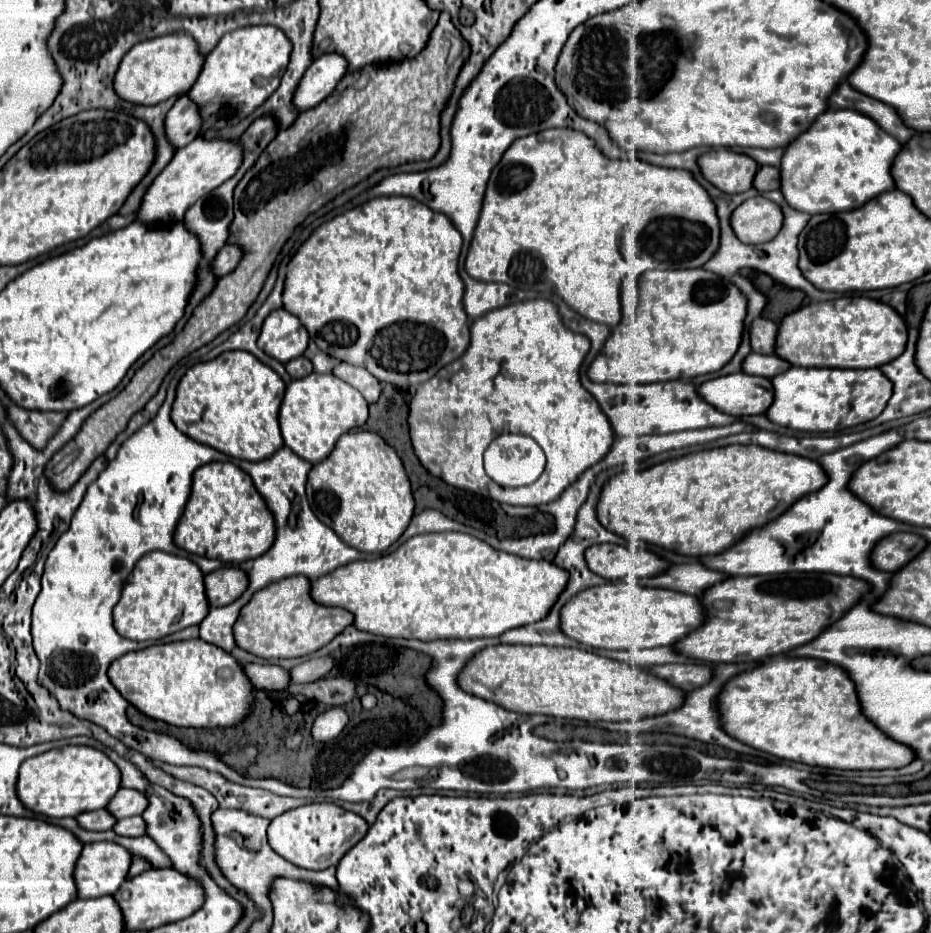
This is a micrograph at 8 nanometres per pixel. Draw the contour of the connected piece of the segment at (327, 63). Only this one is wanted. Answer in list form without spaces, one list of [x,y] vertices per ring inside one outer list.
[[[322,54],[304,72],[294,92],[294,108],[298,112],[310,110],[332,94],[336,84],[346,74],[346,60],[338,54]]]

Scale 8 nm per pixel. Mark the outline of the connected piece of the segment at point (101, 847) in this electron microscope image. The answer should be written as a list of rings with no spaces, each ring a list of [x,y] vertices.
[[[114,842],[84,844],[74,866],[78,898],[100,898],[114,894],[126,880],[132,856]]]

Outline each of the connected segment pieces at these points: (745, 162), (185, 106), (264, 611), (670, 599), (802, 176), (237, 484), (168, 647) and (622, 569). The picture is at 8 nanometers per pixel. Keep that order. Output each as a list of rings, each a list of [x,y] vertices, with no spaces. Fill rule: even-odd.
[[[726,148],[702,154],[698,166],[702,176],[726,194],[738,194],[752,188],[754,174],[758,172],[758,164],[750,156]]]
[[[182,96],[174,102],[174,106],[168,110],[164,118],[166,138],[174,148],[182,148],[198,136],[200,124],[202,120],[200,120],[196,104],[190,102],[188,96]]]
[[[290,576],[258,590],[240,610],[234,624],[236,646],[260,658],[300,658],[326,646],[336,634],[352,624],[352,614],[344,608],[328,608],[314,604],[310,598],[310,580]]]
[[[614,582],[586,588],[572,596],[560,610],[562,634],[584,646],[604,650],[672,646],[680,638],[684,638],[684,634],[696,630],[702,620],[702,604],[696,596],[664,588],[646,588],[636,582]]]
[[[826,110],[814,124],[784,148],[780,176],[786,202],[806,214],[844,212],[874,196],[894,190],[890,166],[900,144],[874,120],[854,110]]]
[[[208,462],[192,474],[190,498],[174,532],[174,544],[178,548],[204,558],[240,564],[262,556],[272,546],[272,542],[274,542],[274,518],[270,516],[270,510],[266,508],[262,496],[256,492],[252,478],[246,472],[242,472],[232,462]]]
[[[200,638],[184,640],[184,642],[170,642],[170,644],[154,644],[144,650],[128,652],[114,660],[108,668],[110,682],[118,688],[118,692],[136,706],[142,714],[162,720],[172,726],[180,728],[216,728],[216,726],[234,726],[242,716],[246,716],[248,706],[252,702],[252,686],[248,678],[242,674],[240,664],[222,648],[212,646]],[[228,666],[232,670],[232,678],[220,678],[218,670]]]
[[[594,544],[586,548],[584,558],[588,568],[606,580],[620,580],[628,574],[636,578],[656,576],[668,568],[668,564],[652,552],[630,550],[618,544]]]

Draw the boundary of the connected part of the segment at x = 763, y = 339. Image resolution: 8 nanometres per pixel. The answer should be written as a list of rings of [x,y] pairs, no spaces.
[[[756,318],[750,324],[750,342],[752,352],[758,354],[772,354],[774,352],[774,340],[776,340],[776,324],[766,318]]]

